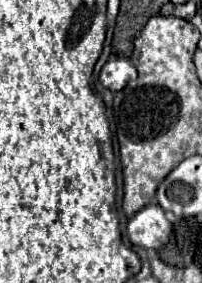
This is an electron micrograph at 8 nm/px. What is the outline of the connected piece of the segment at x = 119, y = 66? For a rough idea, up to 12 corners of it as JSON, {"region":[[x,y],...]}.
{"region":[[111,58],[99,80],[111,92],[123,90],[137,78],[125,58]]}

